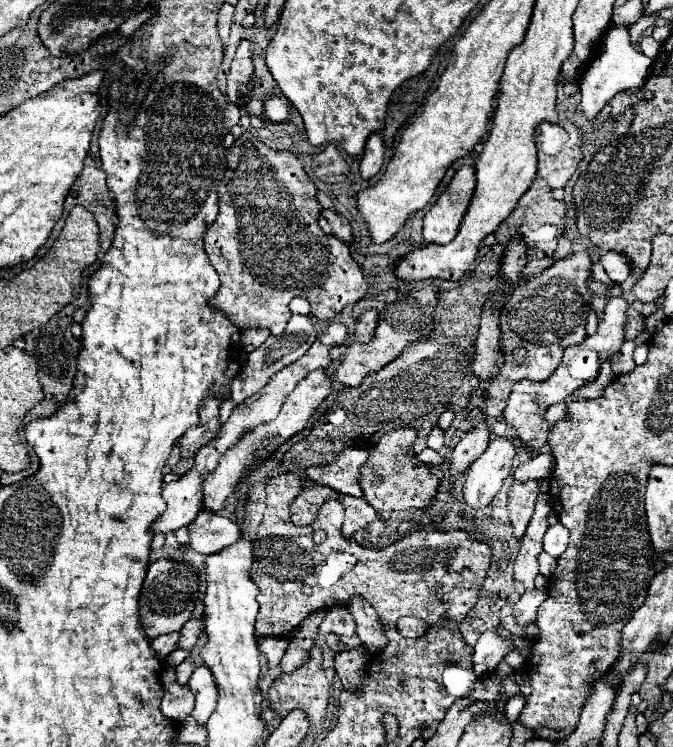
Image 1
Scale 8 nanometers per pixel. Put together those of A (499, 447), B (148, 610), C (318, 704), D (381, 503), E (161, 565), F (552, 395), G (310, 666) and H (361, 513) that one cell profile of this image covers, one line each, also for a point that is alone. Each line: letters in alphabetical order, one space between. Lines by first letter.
A
B E
C G
D
F
H

